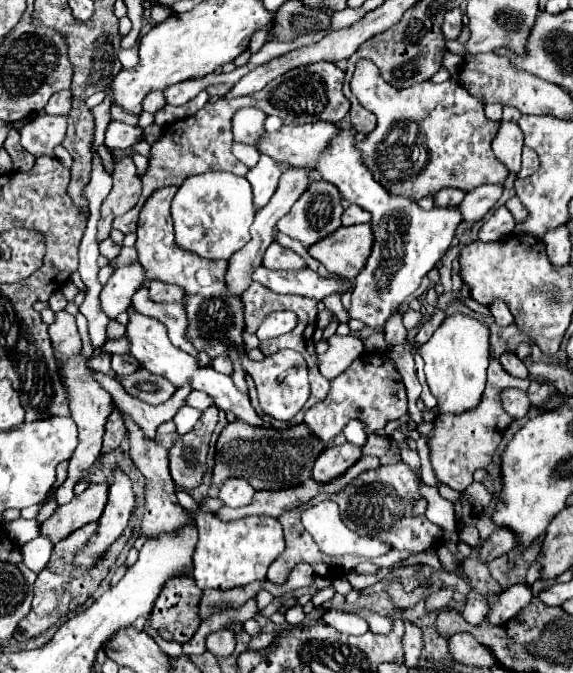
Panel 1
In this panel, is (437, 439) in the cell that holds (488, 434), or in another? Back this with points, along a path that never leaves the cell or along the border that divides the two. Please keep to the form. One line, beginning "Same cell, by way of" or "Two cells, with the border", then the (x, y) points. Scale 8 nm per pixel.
Same cell, by way of (476, 424)

